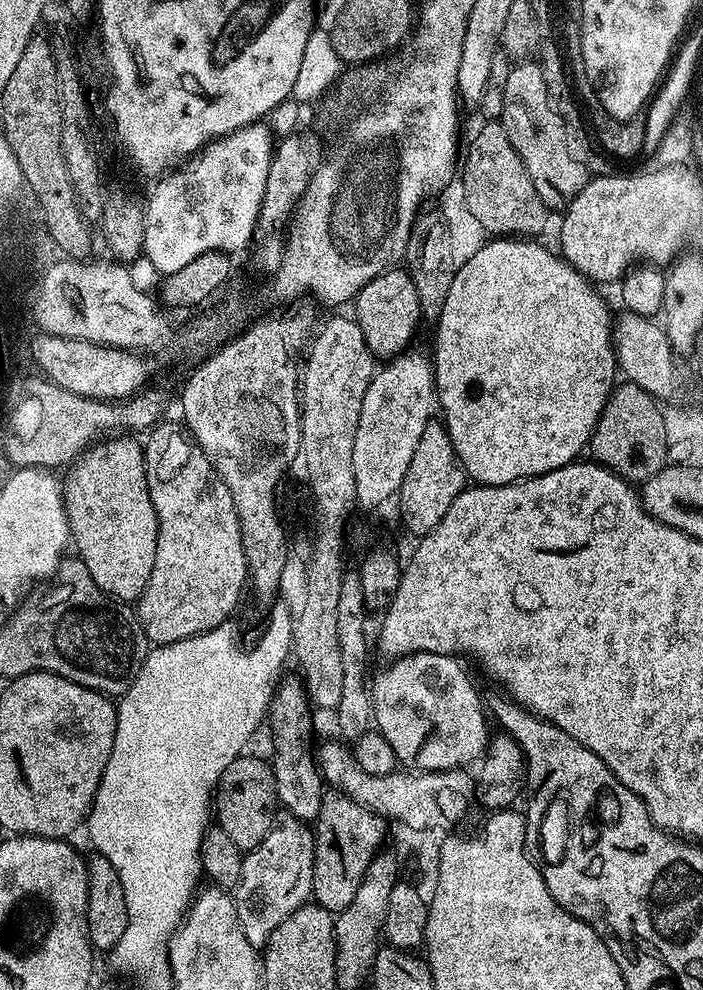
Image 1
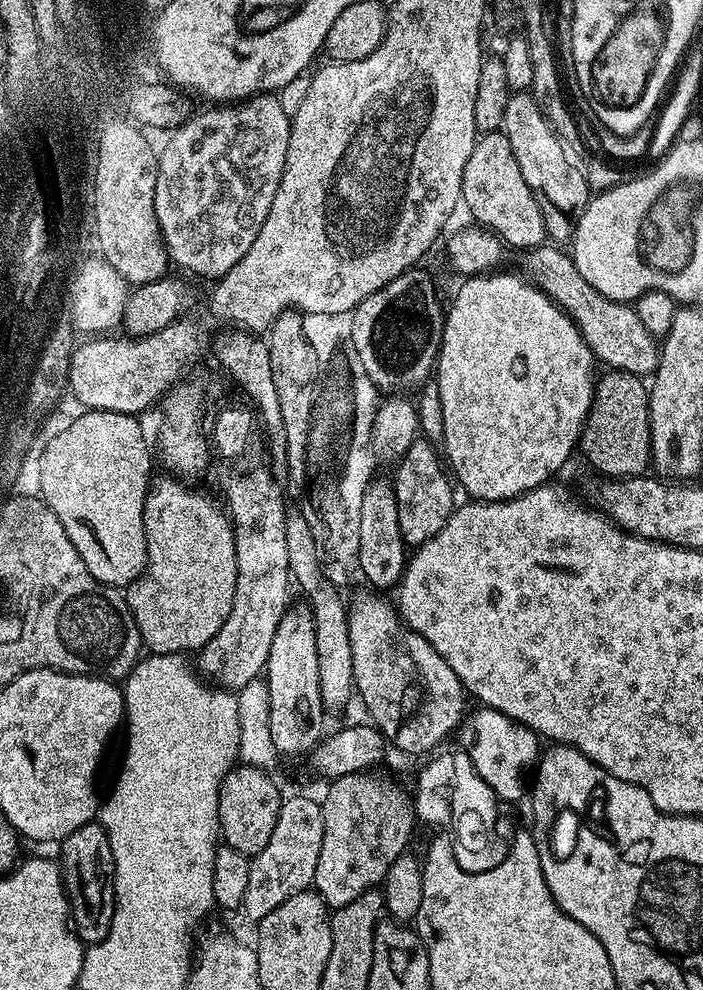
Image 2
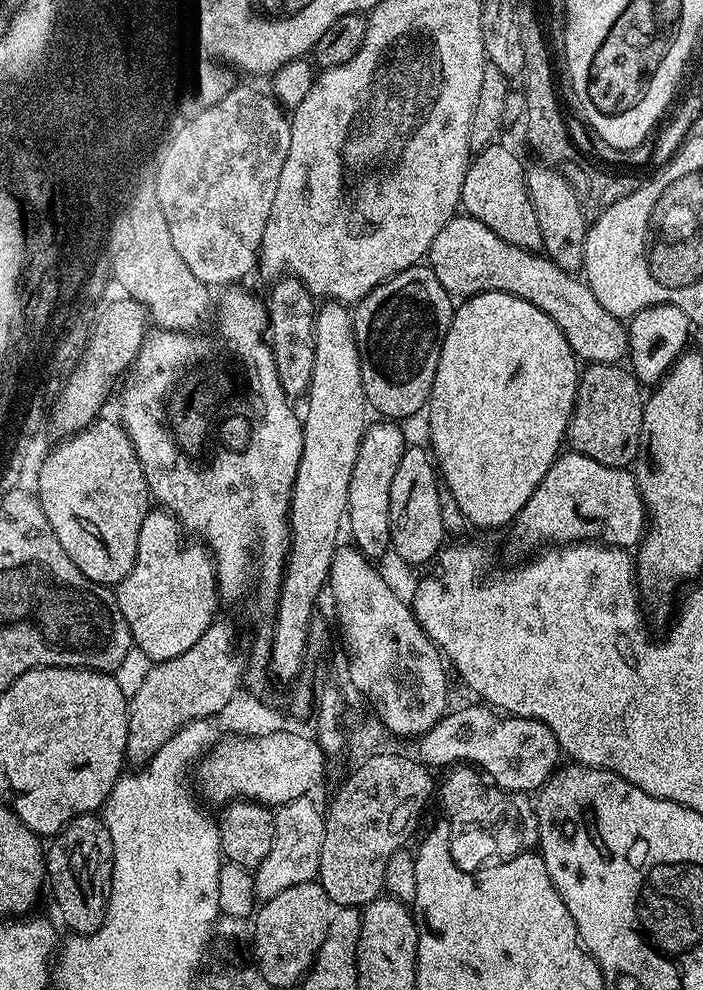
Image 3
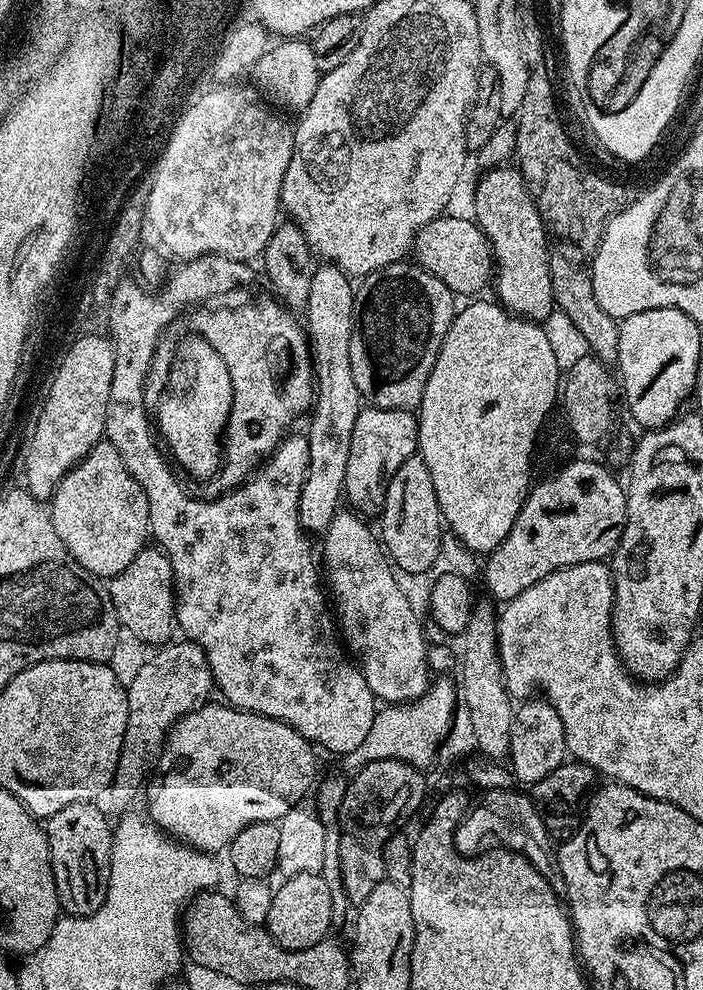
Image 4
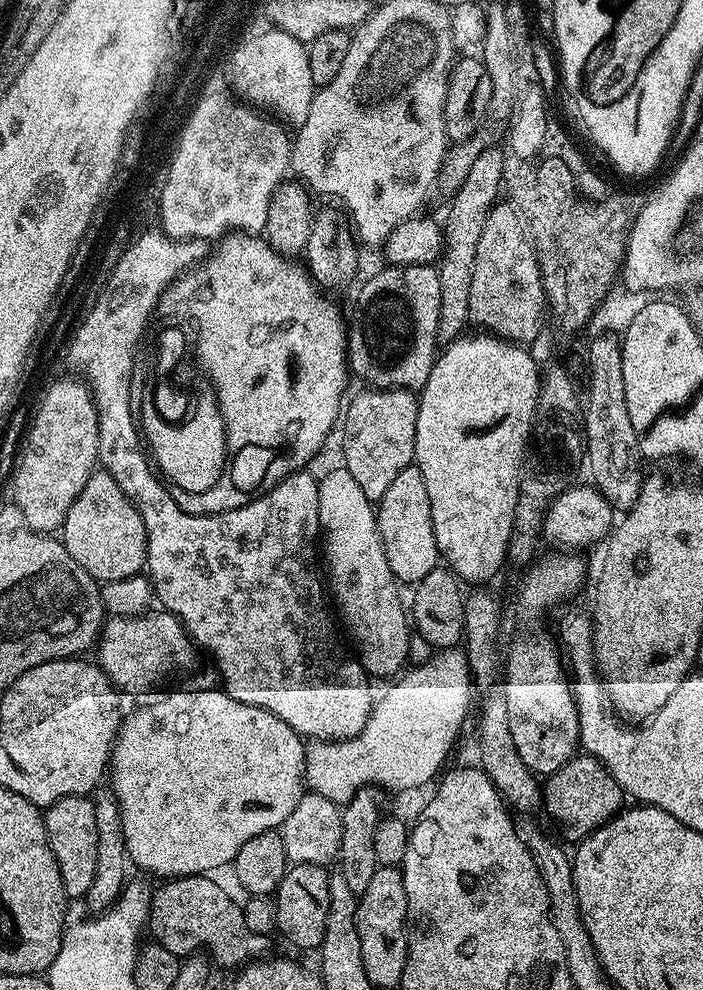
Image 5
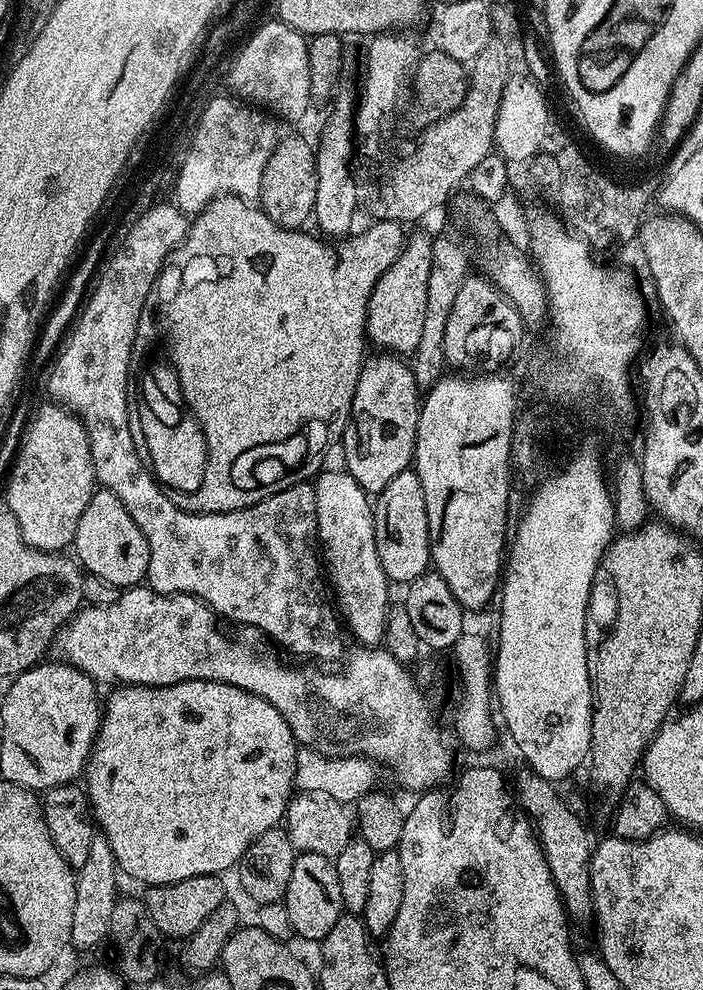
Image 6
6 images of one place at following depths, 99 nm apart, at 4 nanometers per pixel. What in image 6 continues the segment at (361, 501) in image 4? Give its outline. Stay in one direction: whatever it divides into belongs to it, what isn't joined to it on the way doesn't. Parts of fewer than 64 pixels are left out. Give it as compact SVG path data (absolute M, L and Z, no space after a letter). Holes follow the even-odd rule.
M396 354L369 355L358 374L358 386L354 390L354 402L348 415L348 425L344 427L342 445L344 444L343 467L369 494L379 494L398 474L409 471L416 454L416 431L422 393L415 384L411 363Z

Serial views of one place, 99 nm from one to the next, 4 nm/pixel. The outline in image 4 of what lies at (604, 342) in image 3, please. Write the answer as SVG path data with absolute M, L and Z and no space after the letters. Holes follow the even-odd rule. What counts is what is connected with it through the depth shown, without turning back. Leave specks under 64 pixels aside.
M441 214L430 223L422 226L416 231L416 236L412 239L410 249L415 263L427 270L430 274L434 274L449 288L457 297L468 296L464 298L472 298L480 292L484 287L489 287L490 281L494 276L494 261L492 259L492 249L488 247L488 239L485 238L484 232L480 229L479 224L471 219L463 220L460 216L448 216L449 214Z

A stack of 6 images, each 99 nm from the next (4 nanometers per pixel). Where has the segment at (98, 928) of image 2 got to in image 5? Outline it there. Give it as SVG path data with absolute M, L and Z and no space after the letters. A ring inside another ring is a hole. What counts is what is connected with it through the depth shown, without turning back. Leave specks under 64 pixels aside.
M67 796L58 802L47 805L43 809L43 813L50 850L54 850L54 858L58 862L58 870L62 874L64 893L70 898L87 897L90 886L94 886L94 874L98 874L98 822L94 818L92 800L88 796Z

